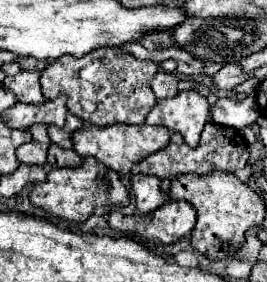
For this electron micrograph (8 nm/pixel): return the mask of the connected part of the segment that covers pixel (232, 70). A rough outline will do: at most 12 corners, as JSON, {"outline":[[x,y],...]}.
{"outline":[[226,63],[214,83],[220,91],[230,91],[248,79],[238,63]]}

